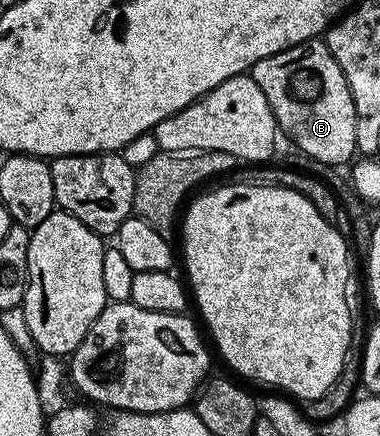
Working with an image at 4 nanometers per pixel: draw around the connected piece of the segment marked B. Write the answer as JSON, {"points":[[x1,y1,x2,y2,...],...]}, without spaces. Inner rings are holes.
{"points":[[323,39,307,40,270,58,262,58,250,74,254,82,262,86,262,94,266,94,266,102,270,102,279,131,288,135,309,161,343,166,357,155,354,98,340,63,330,54]]}

